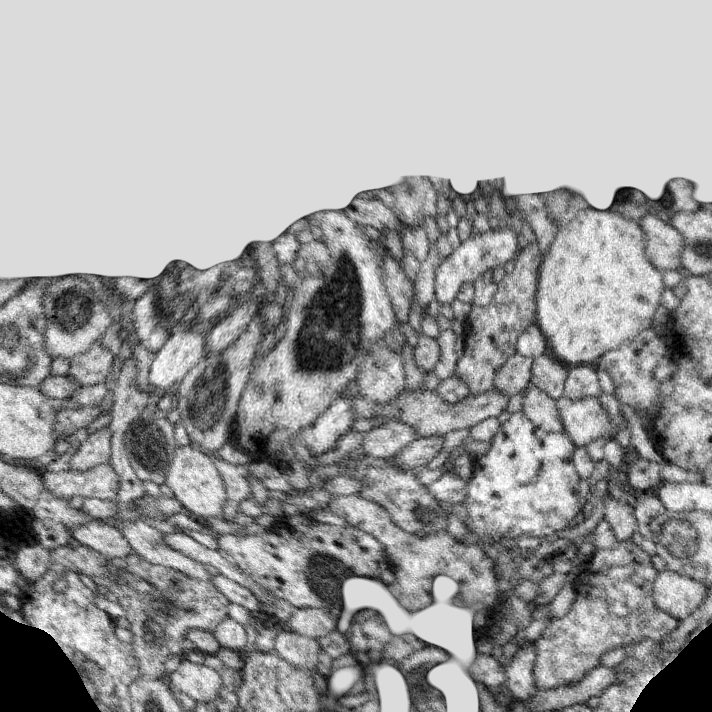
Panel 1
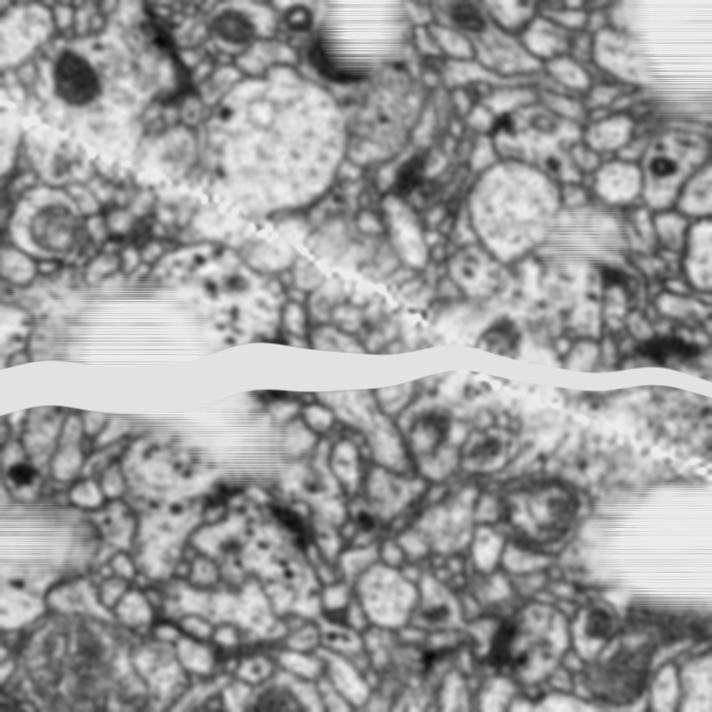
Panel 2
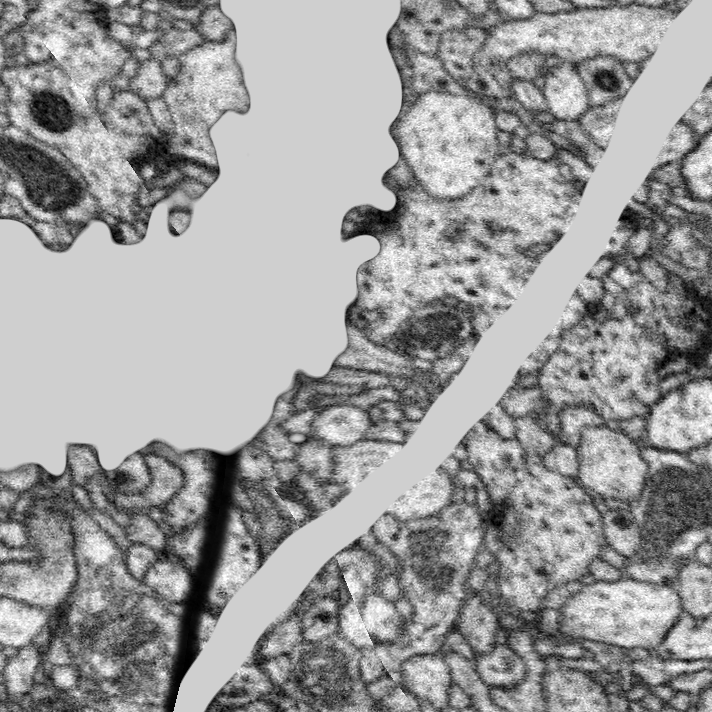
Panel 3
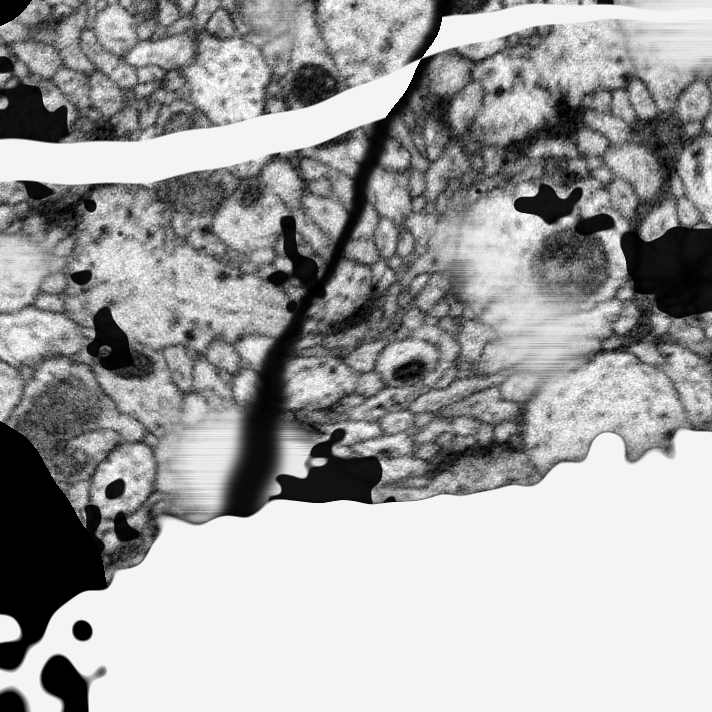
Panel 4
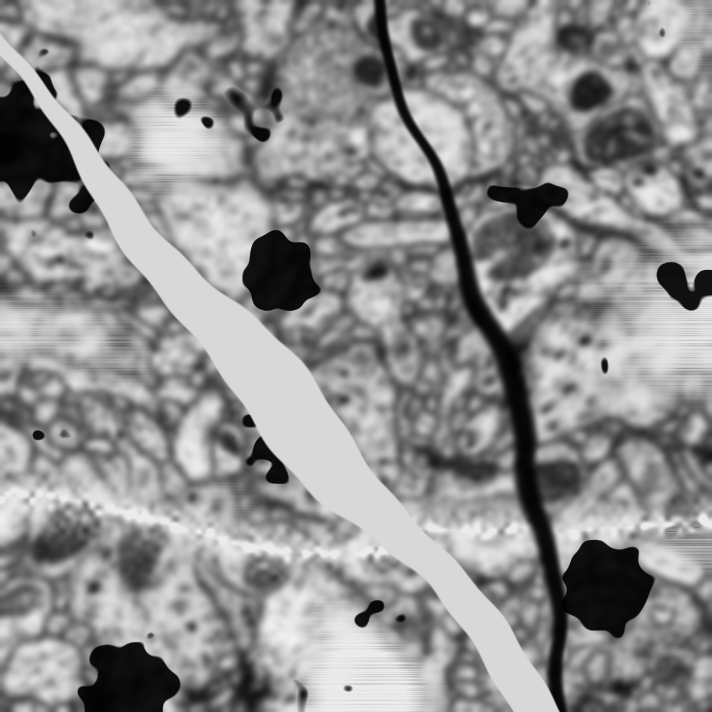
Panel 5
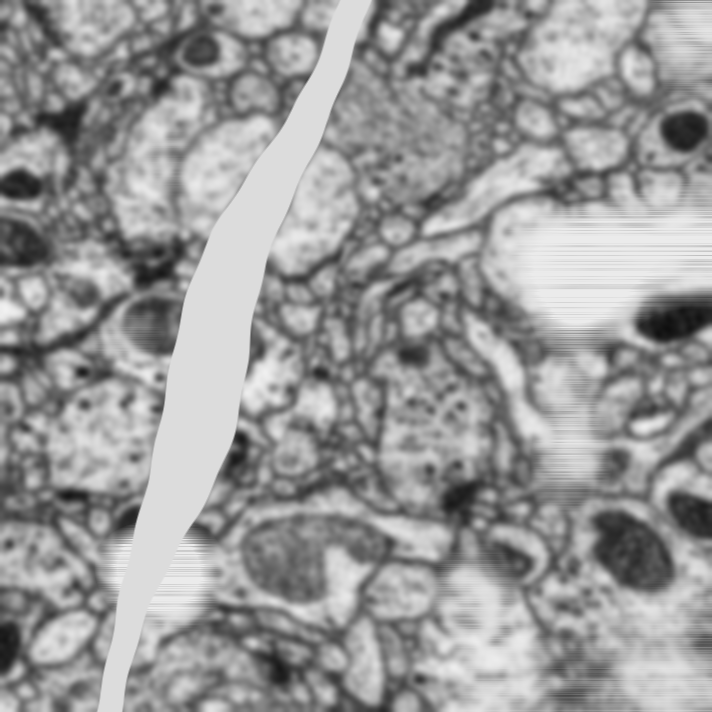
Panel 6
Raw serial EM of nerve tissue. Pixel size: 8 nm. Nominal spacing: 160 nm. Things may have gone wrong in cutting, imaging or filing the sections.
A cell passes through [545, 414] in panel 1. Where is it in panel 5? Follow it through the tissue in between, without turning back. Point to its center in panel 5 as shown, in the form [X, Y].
[368, 234]

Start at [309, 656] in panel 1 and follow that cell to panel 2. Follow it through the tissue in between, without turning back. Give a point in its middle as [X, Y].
[193, 654]

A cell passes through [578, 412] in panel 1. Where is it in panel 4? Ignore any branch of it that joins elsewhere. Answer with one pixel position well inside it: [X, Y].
[593, 323]

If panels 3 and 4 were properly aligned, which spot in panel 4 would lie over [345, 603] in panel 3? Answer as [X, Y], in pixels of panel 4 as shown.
[278, 72]

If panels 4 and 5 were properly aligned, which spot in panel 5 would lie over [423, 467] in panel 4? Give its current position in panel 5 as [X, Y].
[317, 194]

